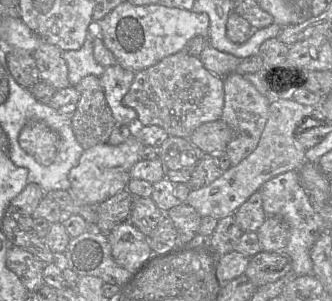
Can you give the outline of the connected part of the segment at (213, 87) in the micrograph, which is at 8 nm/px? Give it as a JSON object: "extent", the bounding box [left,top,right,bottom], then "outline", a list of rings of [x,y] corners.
{"extent":[123,50,223,139],"outline":[[[183,50],[137,72],[123,104],[136,111],[138,117],[135,125],[159,126],[171,137],[189,139],[202,124],[221,119],[223,78],[208,71],[199,57]]]}

